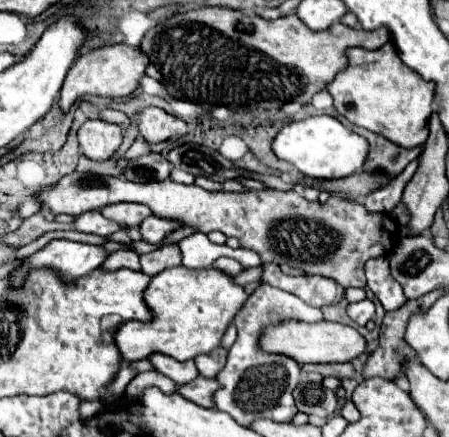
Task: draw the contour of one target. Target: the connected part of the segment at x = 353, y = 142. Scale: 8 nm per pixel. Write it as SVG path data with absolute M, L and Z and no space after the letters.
M310 116L284 124L272 140L272 152L280 160L296 166L304 176L318 180L338 180L362 168L362 162L368 154L368 142L332 116Z

